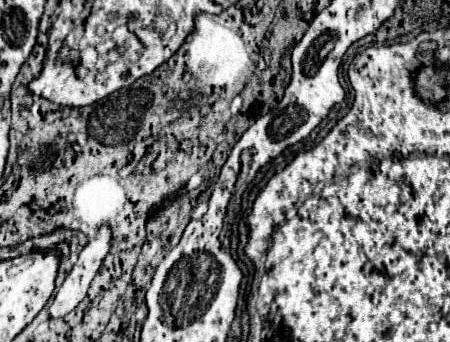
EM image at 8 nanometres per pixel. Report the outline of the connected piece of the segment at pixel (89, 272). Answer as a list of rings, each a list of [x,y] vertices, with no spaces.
[[[104,225],[104,227],[100,227],[98,235],[92,241],[88,241],[88,245],[82,249],[74,269],[66,275],[62,287],[58,289],[54,303],[50,305],[50,317],[56,319],[56,317],[68,315],[86,297],[90,281],[94,279],[96,271],[102,265],[102,259],[110,251],[110,239],[112,239],[110,229]]]

